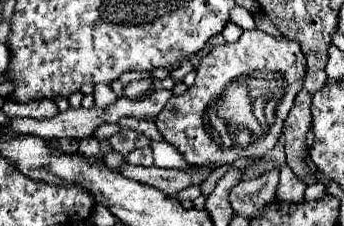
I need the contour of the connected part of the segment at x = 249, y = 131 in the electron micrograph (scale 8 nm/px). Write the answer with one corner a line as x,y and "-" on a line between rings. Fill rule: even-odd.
247,30
237,42
215,46
195,70
197,78
183,96
171,96
157,116
157,128
163,138
173,144
181,156
193,166
219,168
239,158
259,158
267,154
279,140
283,122
299,94
305,78
305,56
299,44
287,36
275,38
261,30

